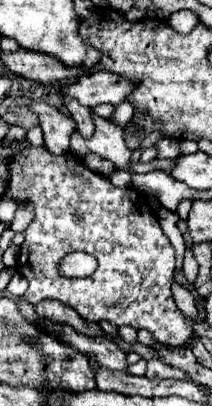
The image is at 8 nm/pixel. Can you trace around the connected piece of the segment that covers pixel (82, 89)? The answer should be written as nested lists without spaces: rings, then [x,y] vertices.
[[[96,72],[92,76],[80,76],[74,84],[60,86],[60,94],[64,98],[74,98],[82,106],[98,106],[98,104],[120,104],[126,100],[128,92],[132,88],[130,80],[124,80],[122,76],[108,74],[108,72]]]

